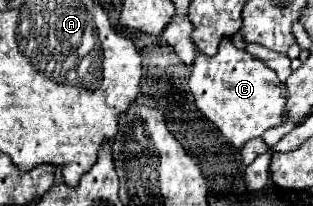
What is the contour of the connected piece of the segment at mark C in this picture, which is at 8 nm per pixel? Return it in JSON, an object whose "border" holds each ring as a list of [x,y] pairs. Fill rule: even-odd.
{"border":[[[231,39],[221,41],[215,57],[207,57],[197,51],[189,77],[189,89],[203,117],[209,119],[237,149],[241,149],[249,139],[261,137],[267,129],[283,123],[283,109],[287,101],[285,85],[263,61],[235,49]]]}

